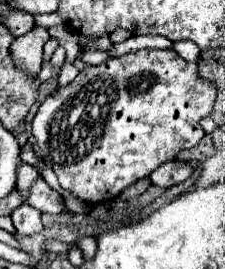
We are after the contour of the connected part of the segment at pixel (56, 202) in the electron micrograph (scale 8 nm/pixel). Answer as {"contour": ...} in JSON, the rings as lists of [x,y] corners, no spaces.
{"contour":[[[38,177],[30,185],[28,205],[36,207],[42,213],[60,213],[60,211],[64,211],[64,199],[62,199],[62,195],[58,191],[54,191],[42,177]]]}

